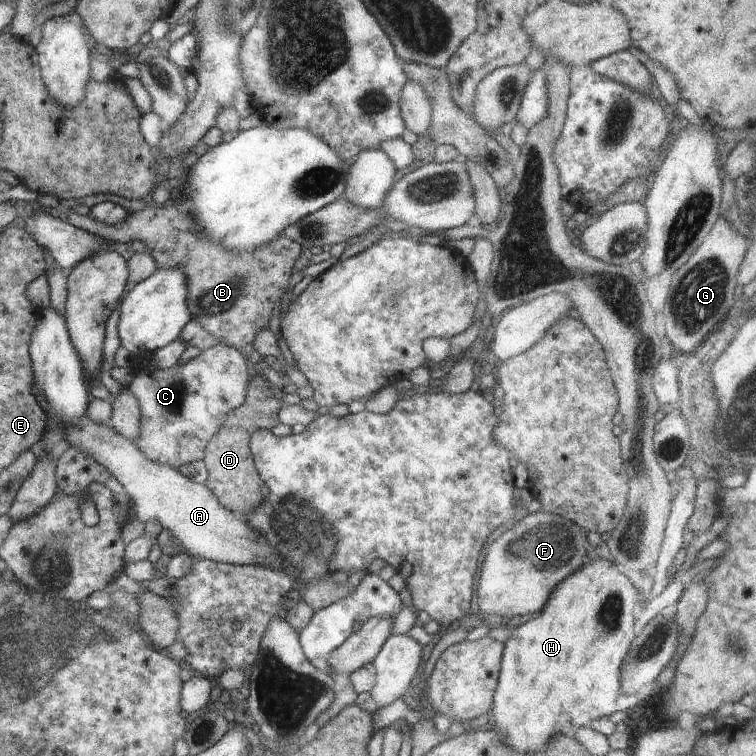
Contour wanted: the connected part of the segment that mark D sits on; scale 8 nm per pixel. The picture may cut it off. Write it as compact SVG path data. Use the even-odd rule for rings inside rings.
M264 376L252 377L247 384L244 403L226 414L222 426L212 436L204 452L203 461L208 470L208 480L206 480L205 486L210 488L214 497L218 498L218 502L224 508L236 515L247 517L268 496L268 486L259 476L253 462L250 438L254 436L256 430L271 431L273 427L276 427L279 424L277 415L283 406L279 392L270 385Z

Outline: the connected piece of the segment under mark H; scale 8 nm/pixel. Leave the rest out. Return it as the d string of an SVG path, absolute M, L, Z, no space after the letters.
M606 558L587 560L582 568L554 588L538 618L532 618L510 632L510 638L504 644L490 710L494 732L502 736L506 746L522 754L540 752L556 734L574 734L594 720L617 711L627 712L637 704L637 698L624 694L620 686L622 664L634 640L641 605L641 596L623 569Z

